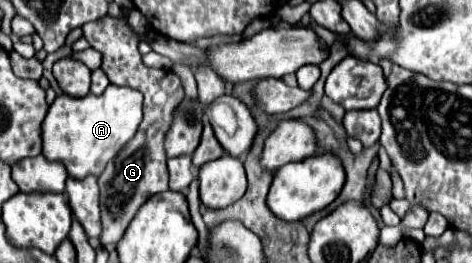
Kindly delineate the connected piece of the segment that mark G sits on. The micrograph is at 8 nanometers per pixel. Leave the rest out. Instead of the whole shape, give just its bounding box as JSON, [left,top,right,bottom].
[83,17,185,243]

